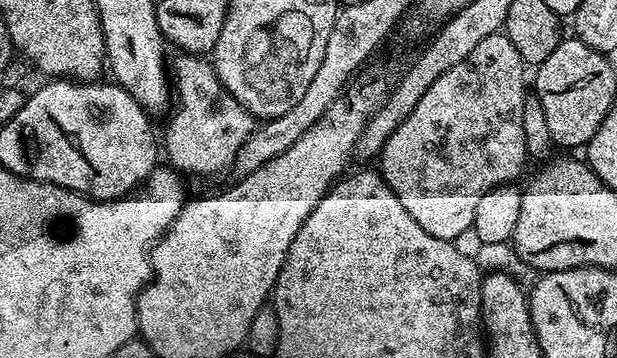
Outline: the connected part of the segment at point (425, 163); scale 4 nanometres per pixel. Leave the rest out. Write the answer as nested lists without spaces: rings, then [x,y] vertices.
[[[503,31],[490,34],[490,38],[482,38],[482,42],[478,42],[478,46],[474,46],[474,50],[466,58],[462,58],[462,62],[458,62],[458,66],[450,66],[450,70],[446,70],[446,74],[442,74],[432,83],[422,94],[422,98],[414,106],[414,110],[410,110],[410,114],[396,127],[394,134],[390,134],[386,146],[378,157],[378,171],[390,186],[390,190],[394,190],[398,202],[402,202],[402,206],[406,206],[406,214],[410,214],[410,218],[414,218],[414,222],[418,222],[418,226],[429,230],[444,230],[440,228],[471,229],[474,222],[474,209],[478,207],[478,201],[482,199],[482,194],[486,194],[491,188],[497,188],[500,184],[509,184],[515,181],[514,178],[523,170],[524,163],[529,163],[530,157],[526,148],[525,131],[522,130],[522,110],[526,97],[524,71],[526,71],[524,59],[518,54],[518,50],[514,50],[514,42],[510,42],[510,38],[505,36]]]

